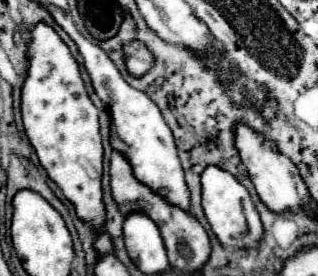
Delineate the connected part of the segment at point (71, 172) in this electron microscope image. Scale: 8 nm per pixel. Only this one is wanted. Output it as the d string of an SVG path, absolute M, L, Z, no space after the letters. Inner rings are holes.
M39 23L31 31L29 71L21 89L21 113L29 141L47 175L61 187L63 195L75 203L77 215L93 229L99 229L105 221L105 205L101 201L103 147L99 113L85 93L77 61L61 37L45 23Z

